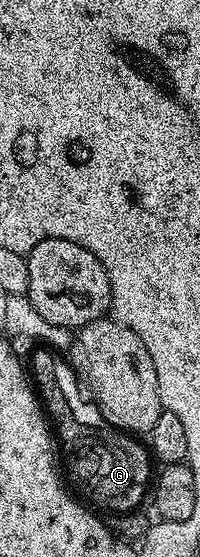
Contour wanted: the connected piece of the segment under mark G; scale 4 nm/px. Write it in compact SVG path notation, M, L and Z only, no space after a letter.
M45 346L37 347L41 348L33 352L31 380L48 419L55 425L59 452L60 455L61 452L65 455L65 464L69 467L74 482L98 504L98 509L106 508L106 513L116 514L140 509L141 499L144 496L146 499L147 485L151 480L151 460L147 455L146 445L136 444L132 435L108 424L81 385L71 378L70 365L62 357L61 361L56 351Z

